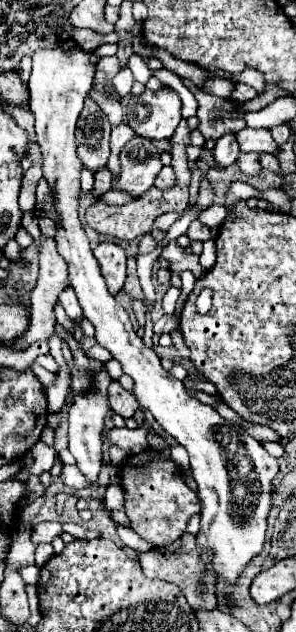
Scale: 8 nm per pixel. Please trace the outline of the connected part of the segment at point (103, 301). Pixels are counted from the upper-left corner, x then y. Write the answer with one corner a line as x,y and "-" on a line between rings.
57,40
57,44
53,44
53,48
43,48
41,52
33,54
33,72
29,78
29,94
31,94
31,110
35,116
35,134
37,134
37,142
41,146
43,152
43,176
47,178
51,192
55,196
55,210
59,214
59,224
57,224
57,234
55,234
55,242
57,242
57,252
65,258
67,266
69,266
69,282
71,288
75,290
79,304
83,308
83,314
87,316
87,320
95,326
95,340
107,348
111,352
111,356
115,360
121,362
123,372
129,374
135,380
135,398
139,402
139,406
143,406
145,410
149,410
155,420
161,424
161,428
173,436
187,452
191,458
191,470
193,470
193,478
197,482
197,494
201,498
201,530
197,534
197,544
203,548
211,548
215,558
213,558
213,568
215,568
215,576
217,576
217,598
219,604
225,604
227,608
231,606
227,594
231,592
231,584
237,580
237,576
241,574
241,570
245,568
245,564
257,556
263,548
265,542
265,530
267,530
267,514
271,508
271,480
273,476
279,472
279,464
273,456
269,456
265,452
265,448
251,438
245,430
241,430
239,426
235,426
233,422
225,420
213,406
199,402
197,398
189,396
183,388
183,382
179,382
177,378
173,378
163,366
161,366
161,358
155,354
155,350
151,350
149,346
143,344
143,340
137,336
137,332
133,330
133,324
129,320
127,310
115,302
115,298
109,294
105,280
99,272
99,264
91,252
89,240
83,232
81,220
77,216
77,196
79,196
79,172
83,168
81,160
77,158
75,152
75,124
77,118
81,114
83,108
83,100
87,98
91,84
93,84
93,76
95,76
95,64
91,60
91,52
79,48
79,46
65,46
67,40

